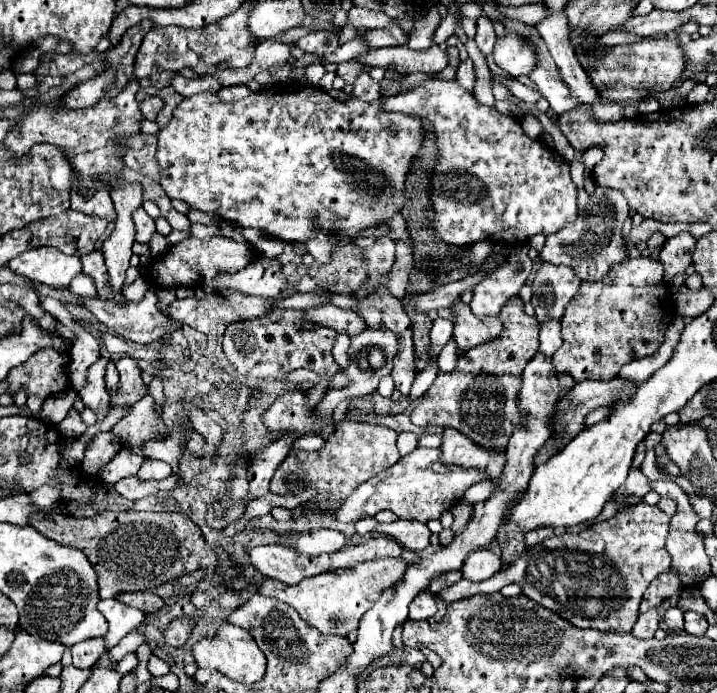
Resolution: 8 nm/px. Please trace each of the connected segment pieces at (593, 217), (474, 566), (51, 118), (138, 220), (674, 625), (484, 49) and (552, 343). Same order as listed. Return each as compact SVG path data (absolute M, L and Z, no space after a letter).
M604 190L602 194L592 194L586 210L578 212L578 218L570 226L546 238L540 258L550 264L566 264L574 268L582 280L602 278L612 264L624 262L628 258L628 250L622 244L622 226L628 218L628 212L630 206L620 190Z
M480 548L466 558L462 566L462 574L472 582L482 582L490 578L494 572L498 572L500 568L502 568L502 558L494 554L490 548Z
M140 22L138 26L130 28L122 42L114 46L108 52L106 66L114 66L118 70L116 82L122 88L118 98L112 98L110 102L100 102L98 106L92 106L90 110L62 110L58 104L54 108L30 108L24 116L22 122L14 124L6 136L6 146L14 156L22 156L30 150L30 146L38 142L50 142L64 150L66 158L72 164L74 174L82 176L84 186L90 190L92 182L98 180L102 174L120 174L124 168L122 162L122 150L114 146L116 138L122 138L126 134L138 132L138 122L144 118L140 108L136 106L136 92L138 92L138 82L132 78L132 66L134 66L134 56L140 48L140 42L144 34L150 30L150 22Z
M136 208L134 213L134 224L136 224L136 242L148 244L154 234L154 220L144 212L144 208Z
M666 610L666 626L668 626L670 634L674 634L676 630L682 630L682 626L684 626L682 610Z
M478 18L478 32L476 32L474 40L478 44L478 50L488 58L492 54L494 42L496 42L496 34L494 34L490 18Z
M546 318L546 322L542 322L540 326L540 352L546 356L552 356L560 346L562 346L560 320Z

